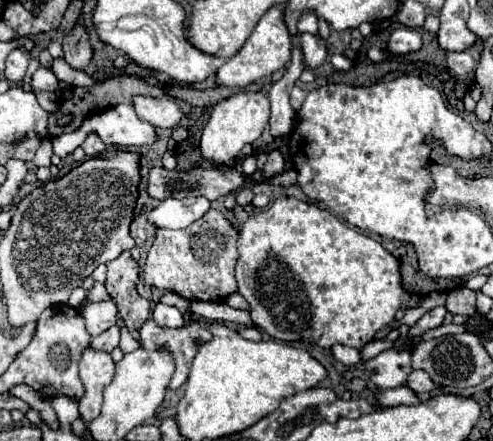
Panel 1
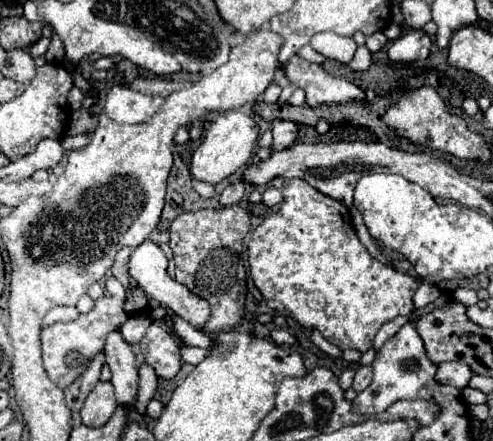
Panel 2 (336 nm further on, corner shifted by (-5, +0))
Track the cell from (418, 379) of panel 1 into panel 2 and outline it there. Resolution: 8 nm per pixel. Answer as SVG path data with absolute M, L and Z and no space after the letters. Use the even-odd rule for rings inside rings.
M440 363L436 371L436 381L442 385L452 385L458 389L464 389L468 385L468 379L472 377L472 371L466 363Z

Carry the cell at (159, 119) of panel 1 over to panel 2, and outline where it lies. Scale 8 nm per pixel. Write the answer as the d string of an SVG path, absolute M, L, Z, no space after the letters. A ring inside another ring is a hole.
M114 83L106 95L104 113L118 123L144 123L158 111L162 103L164 97L144 95Z

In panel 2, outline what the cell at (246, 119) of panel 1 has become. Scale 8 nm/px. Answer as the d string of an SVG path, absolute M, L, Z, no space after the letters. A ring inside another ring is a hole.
M226 111L222 113L206 131L202 145L194 151L192 155L192 165L190 165L190 173L200 179L206 181L210 185L220 183L222 179L226 179L228 175L236 173L238 169L242 169L250 157L252 151L256 147L258 141L258 123L254 121L254 117L244 115L242 111Z

